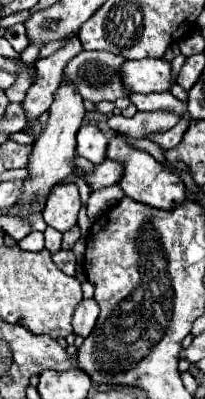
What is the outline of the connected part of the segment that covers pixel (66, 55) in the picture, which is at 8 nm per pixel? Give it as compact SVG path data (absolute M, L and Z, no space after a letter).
M72 37L52 57L38 59L34 63L34 67L38 71L38 77L32 83L32 87L28 89L26 99L22 101L22 105L28 113L28 125L34 125L36 117L50 109L52 99L54 99L54 91L60 87L60 77L62 77L64 65L74 55L78 55L80 51L82 51L82 45L80 45L78 37Z

